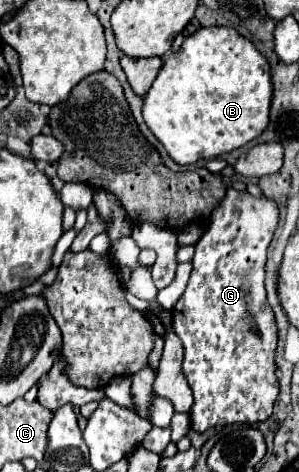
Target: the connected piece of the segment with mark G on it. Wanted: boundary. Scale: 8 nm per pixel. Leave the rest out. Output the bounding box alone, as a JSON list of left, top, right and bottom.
[173,187,279,433]

